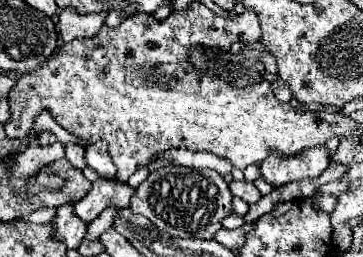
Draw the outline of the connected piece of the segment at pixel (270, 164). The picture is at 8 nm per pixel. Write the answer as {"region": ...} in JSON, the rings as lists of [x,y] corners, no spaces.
{"region":[[[325,143],[305,149],[303,153],[297,153],[293,157],[281,157],[279,153],[271,153],[261,163],[261,175],[273,187],[281,187],[289,181],[319,177],[329,167],[329,161],[331,151]]]}

